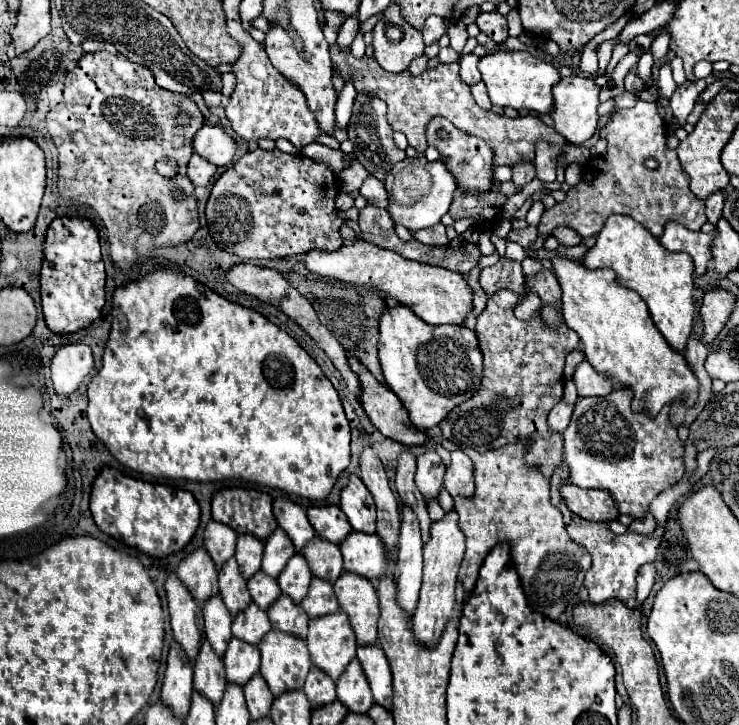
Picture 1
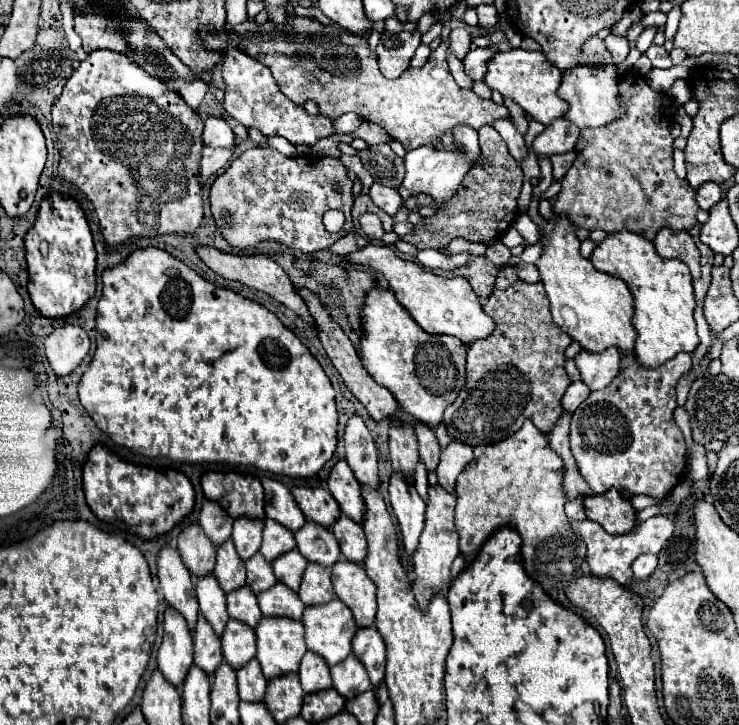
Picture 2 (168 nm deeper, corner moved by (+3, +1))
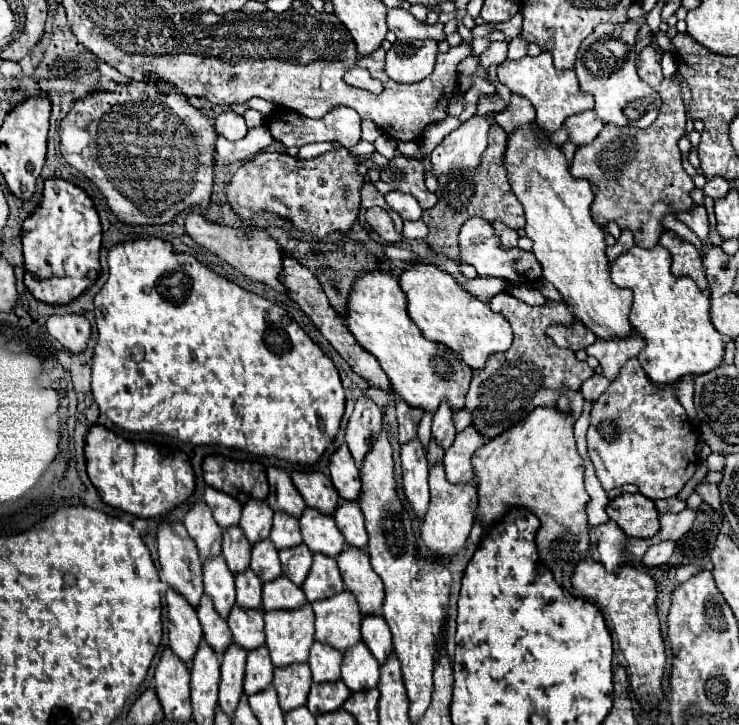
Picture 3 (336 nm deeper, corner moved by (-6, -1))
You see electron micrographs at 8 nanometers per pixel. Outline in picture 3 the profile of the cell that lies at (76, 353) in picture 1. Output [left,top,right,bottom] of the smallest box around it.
[48,314,90,354]

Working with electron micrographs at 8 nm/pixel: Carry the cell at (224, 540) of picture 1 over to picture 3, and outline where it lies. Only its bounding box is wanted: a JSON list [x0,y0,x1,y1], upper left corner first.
[204,486,242,528]

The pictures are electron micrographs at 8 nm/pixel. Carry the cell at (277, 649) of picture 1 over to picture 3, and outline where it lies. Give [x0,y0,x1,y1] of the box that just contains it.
[264,604,314,666]

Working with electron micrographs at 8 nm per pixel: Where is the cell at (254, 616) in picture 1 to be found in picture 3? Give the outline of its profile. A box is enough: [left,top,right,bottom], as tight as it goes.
[236,568,262,608]

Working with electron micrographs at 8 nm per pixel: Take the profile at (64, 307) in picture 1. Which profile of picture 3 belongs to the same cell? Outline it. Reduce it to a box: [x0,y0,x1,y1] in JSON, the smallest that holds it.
[20,178,102,304]

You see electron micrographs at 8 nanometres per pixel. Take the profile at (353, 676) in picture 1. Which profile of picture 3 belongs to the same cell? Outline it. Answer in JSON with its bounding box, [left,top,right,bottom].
[342,642,380,692]

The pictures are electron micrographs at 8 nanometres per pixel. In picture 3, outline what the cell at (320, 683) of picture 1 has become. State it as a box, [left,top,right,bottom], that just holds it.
[308,642,342,682]

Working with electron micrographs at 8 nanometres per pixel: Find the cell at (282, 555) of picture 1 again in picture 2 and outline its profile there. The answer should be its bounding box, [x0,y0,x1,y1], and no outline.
[261,520,295,564]

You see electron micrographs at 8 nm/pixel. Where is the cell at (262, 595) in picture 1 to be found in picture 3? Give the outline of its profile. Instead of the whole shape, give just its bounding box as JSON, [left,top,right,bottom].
[250,538,282,582]

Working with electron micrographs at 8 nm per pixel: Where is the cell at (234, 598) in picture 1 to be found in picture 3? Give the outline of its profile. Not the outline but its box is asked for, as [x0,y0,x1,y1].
[222,526,252,574]

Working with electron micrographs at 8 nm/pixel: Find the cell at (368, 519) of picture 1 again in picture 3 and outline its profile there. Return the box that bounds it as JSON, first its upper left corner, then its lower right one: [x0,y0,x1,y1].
[330,444,360,502]

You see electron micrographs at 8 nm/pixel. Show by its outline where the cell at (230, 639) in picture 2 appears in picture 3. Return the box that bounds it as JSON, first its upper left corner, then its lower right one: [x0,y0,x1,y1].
[226,604,264,650]

